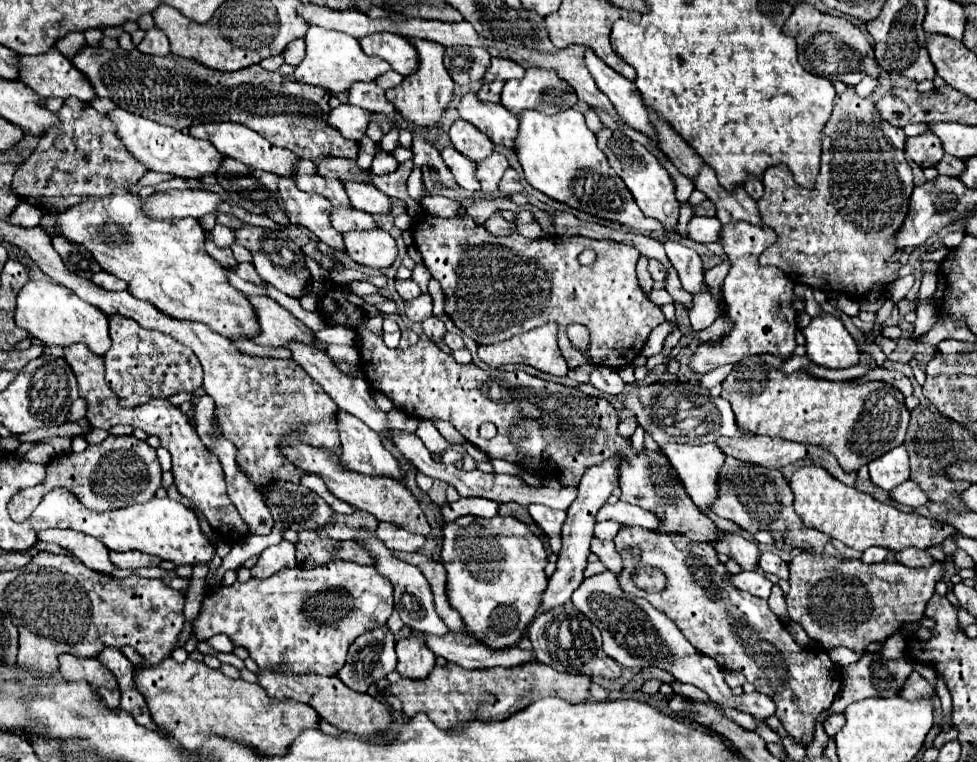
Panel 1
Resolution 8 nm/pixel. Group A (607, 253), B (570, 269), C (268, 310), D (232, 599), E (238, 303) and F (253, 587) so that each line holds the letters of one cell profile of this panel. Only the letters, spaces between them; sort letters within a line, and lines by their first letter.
A B
C
D F
E

